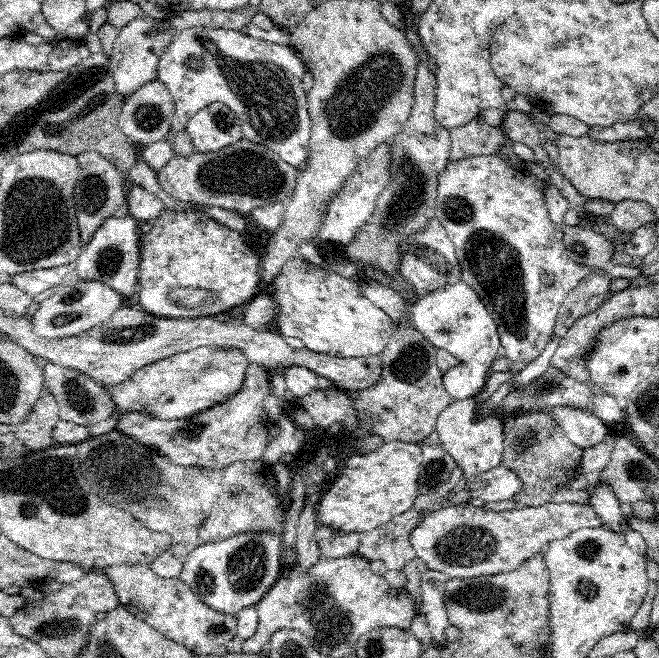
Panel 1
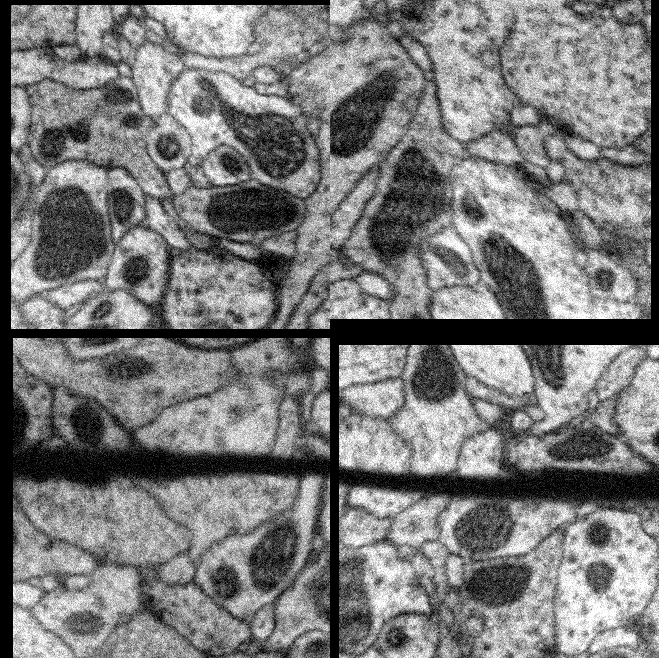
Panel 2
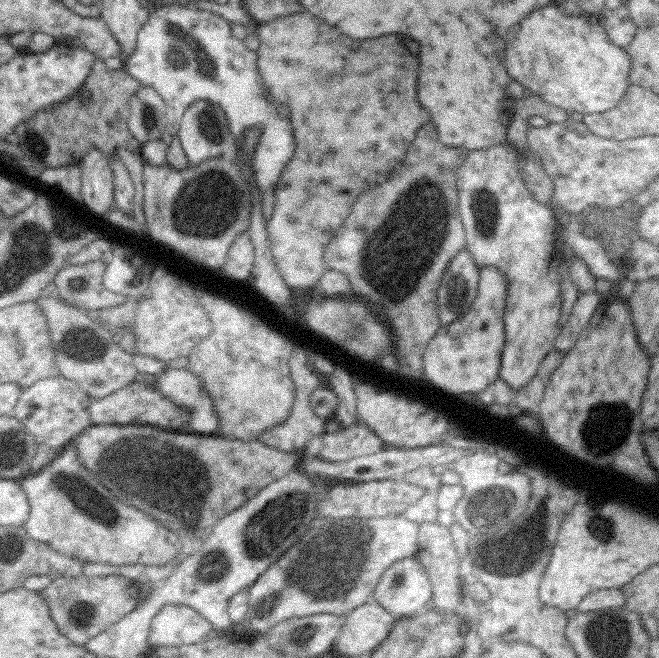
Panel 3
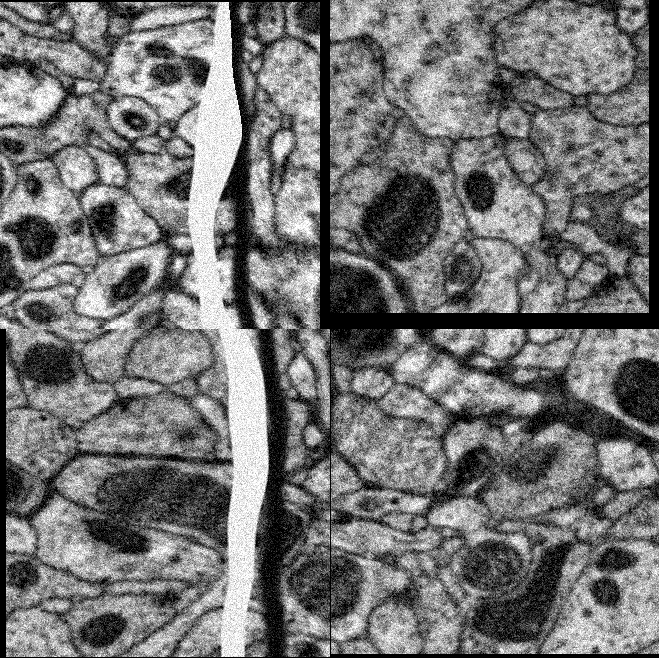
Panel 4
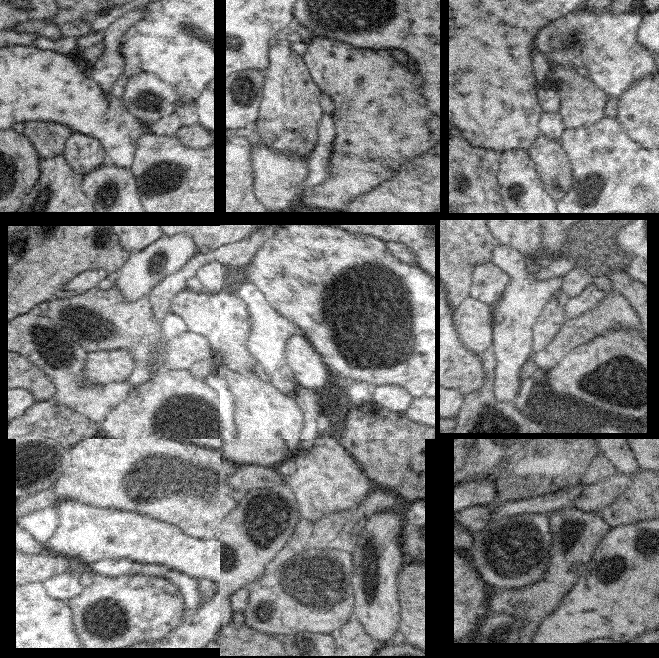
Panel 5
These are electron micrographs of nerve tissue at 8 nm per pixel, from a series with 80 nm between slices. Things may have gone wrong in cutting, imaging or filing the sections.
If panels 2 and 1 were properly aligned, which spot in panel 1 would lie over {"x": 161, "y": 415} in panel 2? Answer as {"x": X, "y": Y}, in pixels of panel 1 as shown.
{"x": 143, "y": 373}

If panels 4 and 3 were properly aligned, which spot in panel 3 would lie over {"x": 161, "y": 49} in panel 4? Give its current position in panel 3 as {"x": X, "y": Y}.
{"x": 175, "y": 28}

